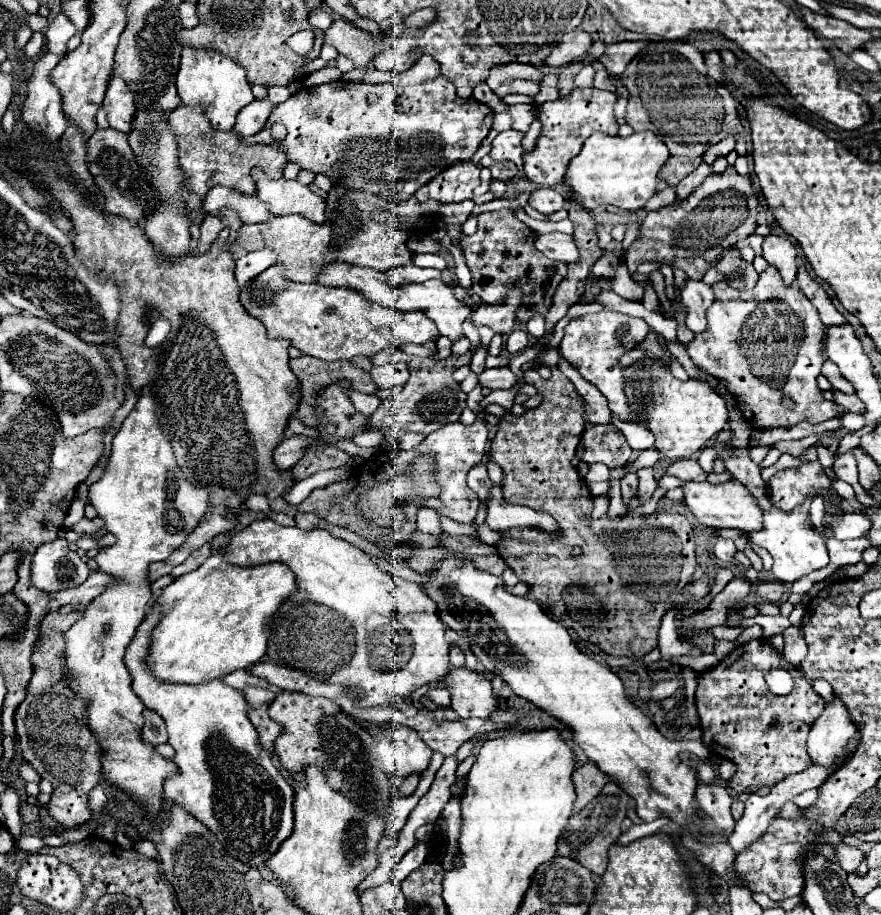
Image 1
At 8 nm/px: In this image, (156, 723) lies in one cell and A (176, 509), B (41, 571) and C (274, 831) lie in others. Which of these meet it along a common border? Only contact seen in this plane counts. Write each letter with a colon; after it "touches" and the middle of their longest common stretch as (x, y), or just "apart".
A: touches (140, 730)
B: apart
C: touches (162, 719)

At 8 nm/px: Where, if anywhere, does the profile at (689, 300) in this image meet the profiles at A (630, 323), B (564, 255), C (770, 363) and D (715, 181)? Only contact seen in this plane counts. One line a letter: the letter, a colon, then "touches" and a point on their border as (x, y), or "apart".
A: apart
B: apart
C: touches (706, 310)
D: touches (694, 279)

